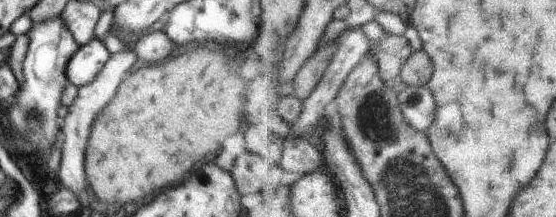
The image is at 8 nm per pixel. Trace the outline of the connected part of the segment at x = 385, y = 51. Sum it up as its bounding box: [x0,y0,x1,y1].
[374,34,415,83]

